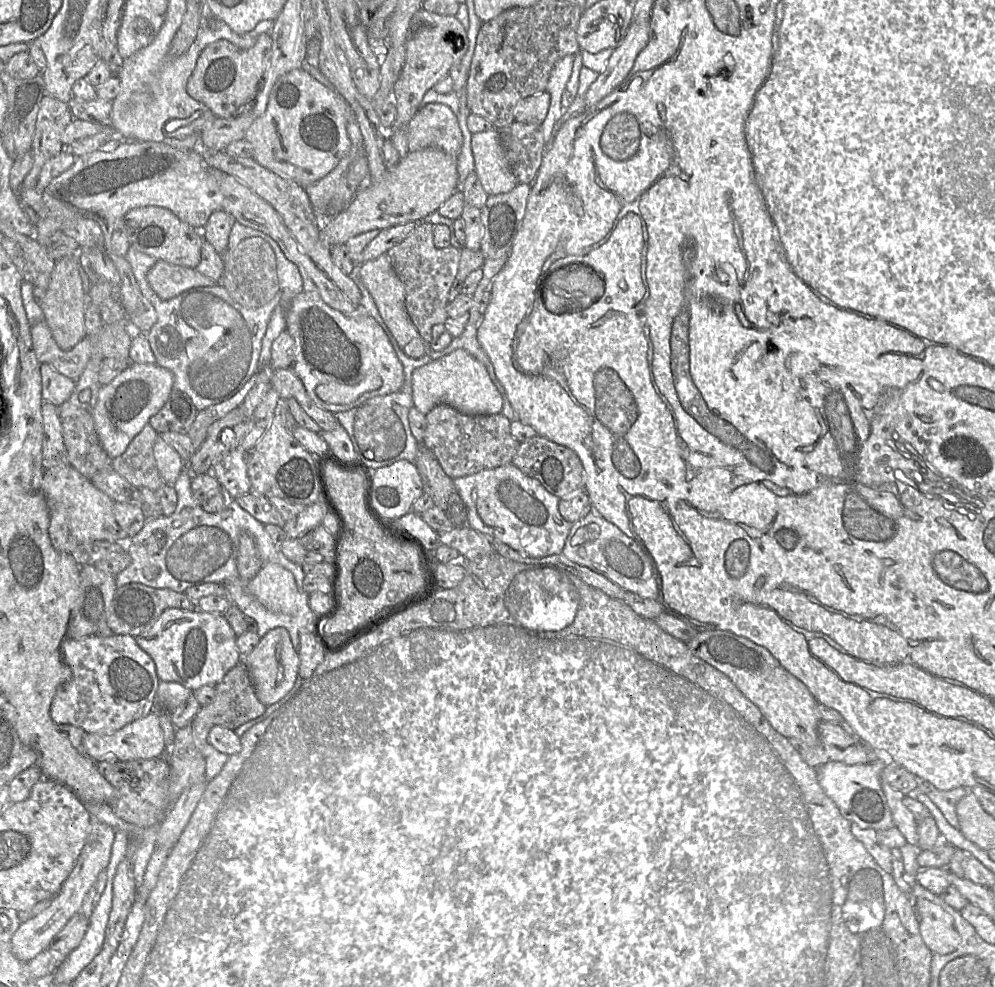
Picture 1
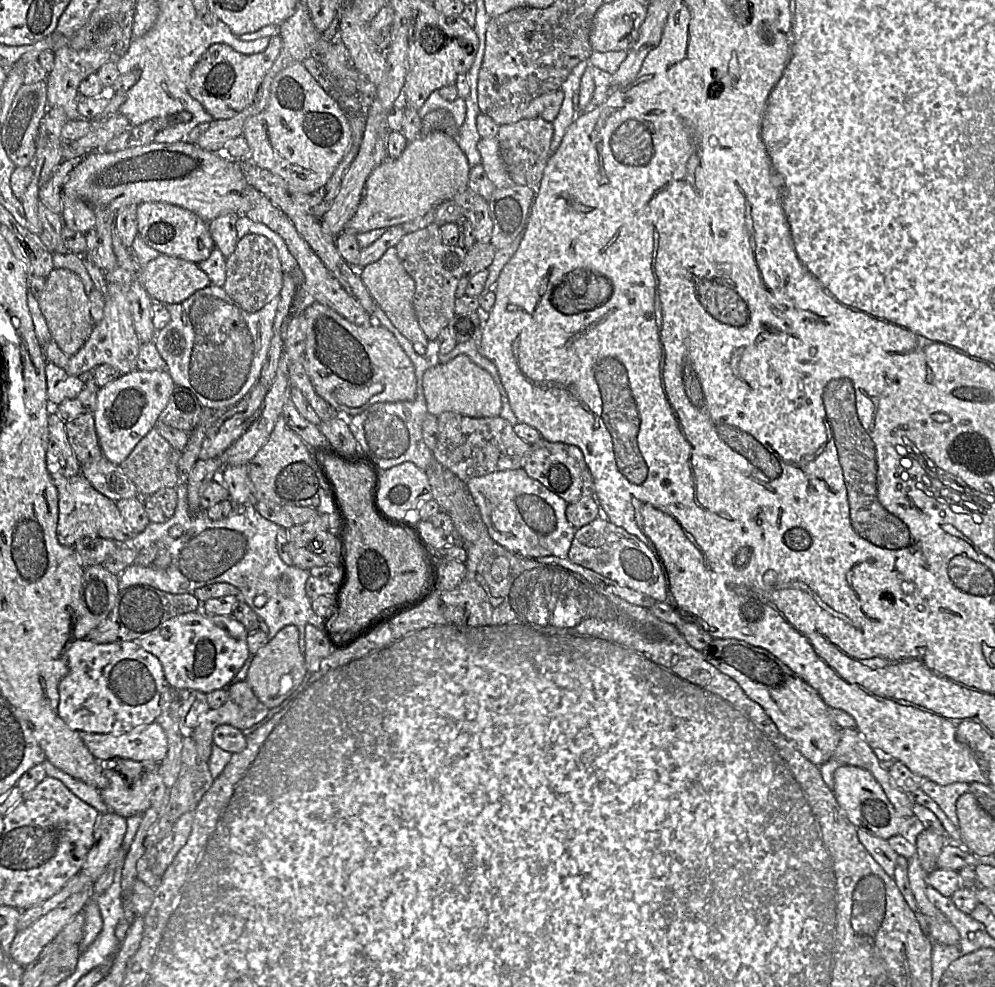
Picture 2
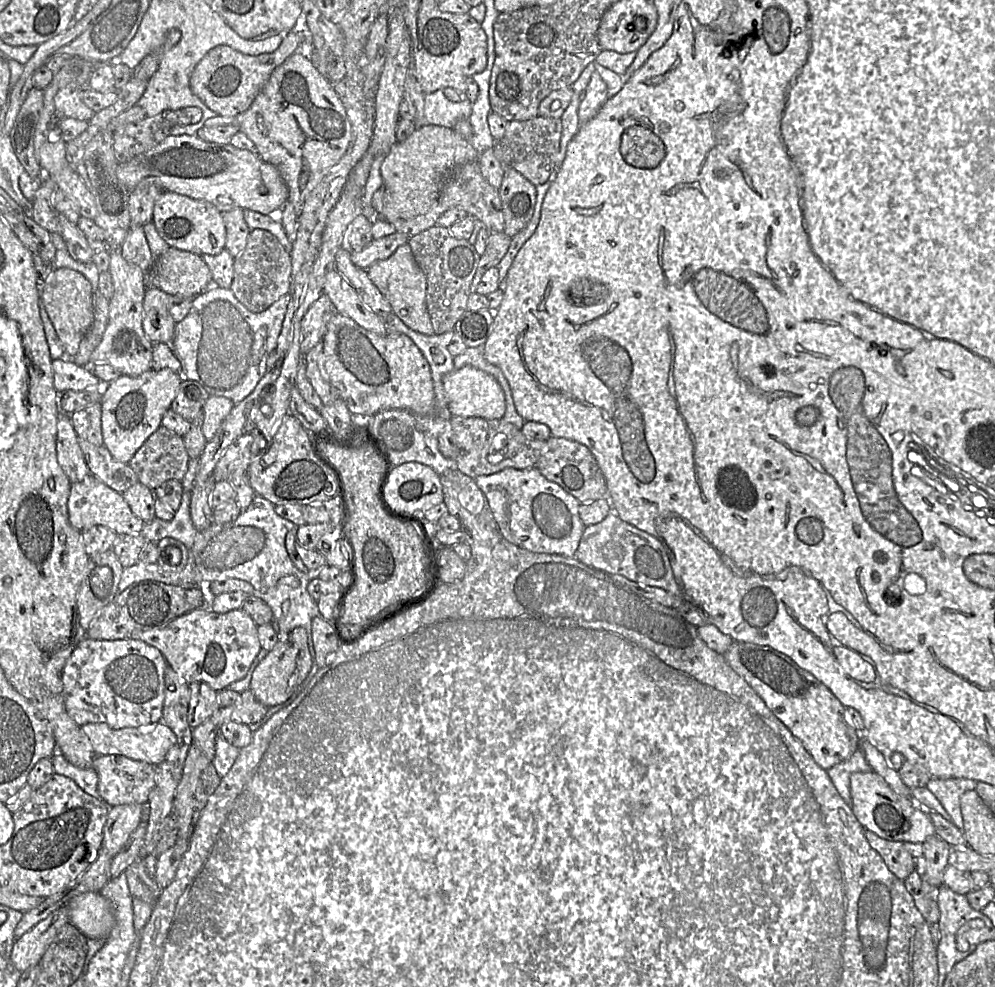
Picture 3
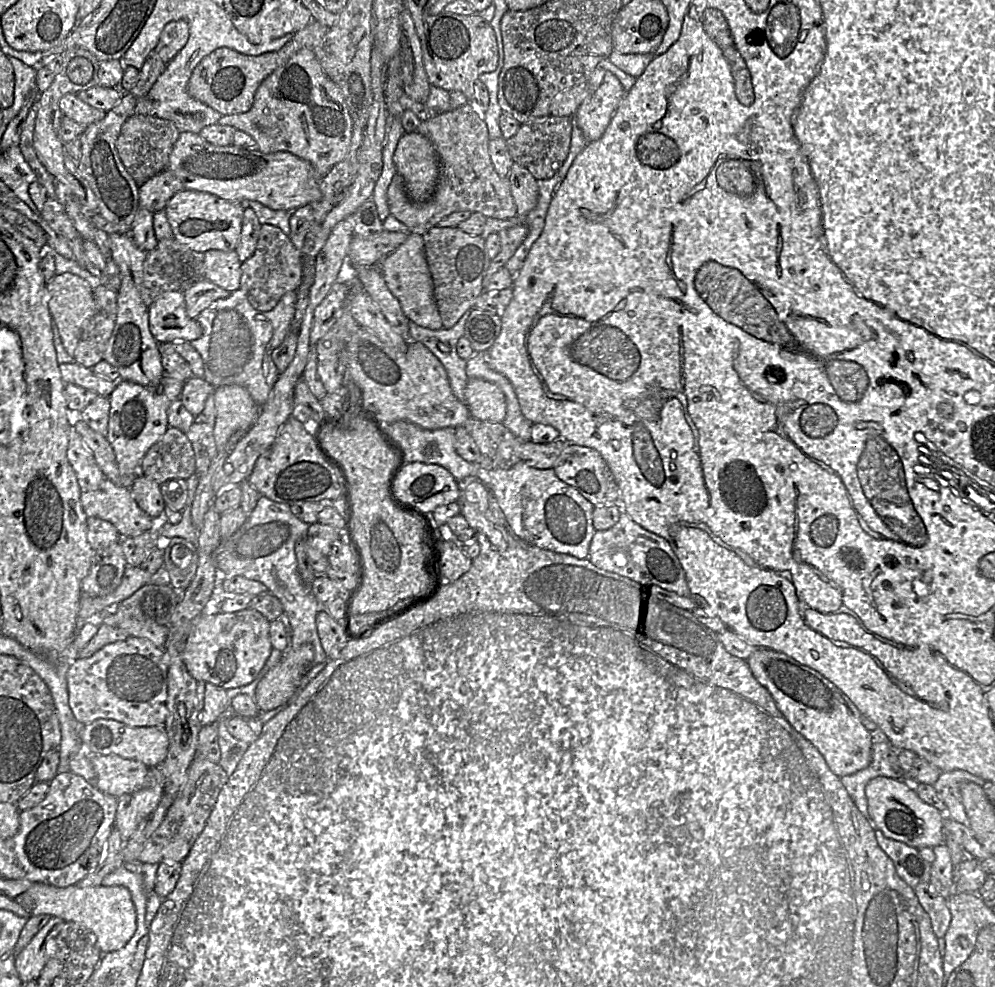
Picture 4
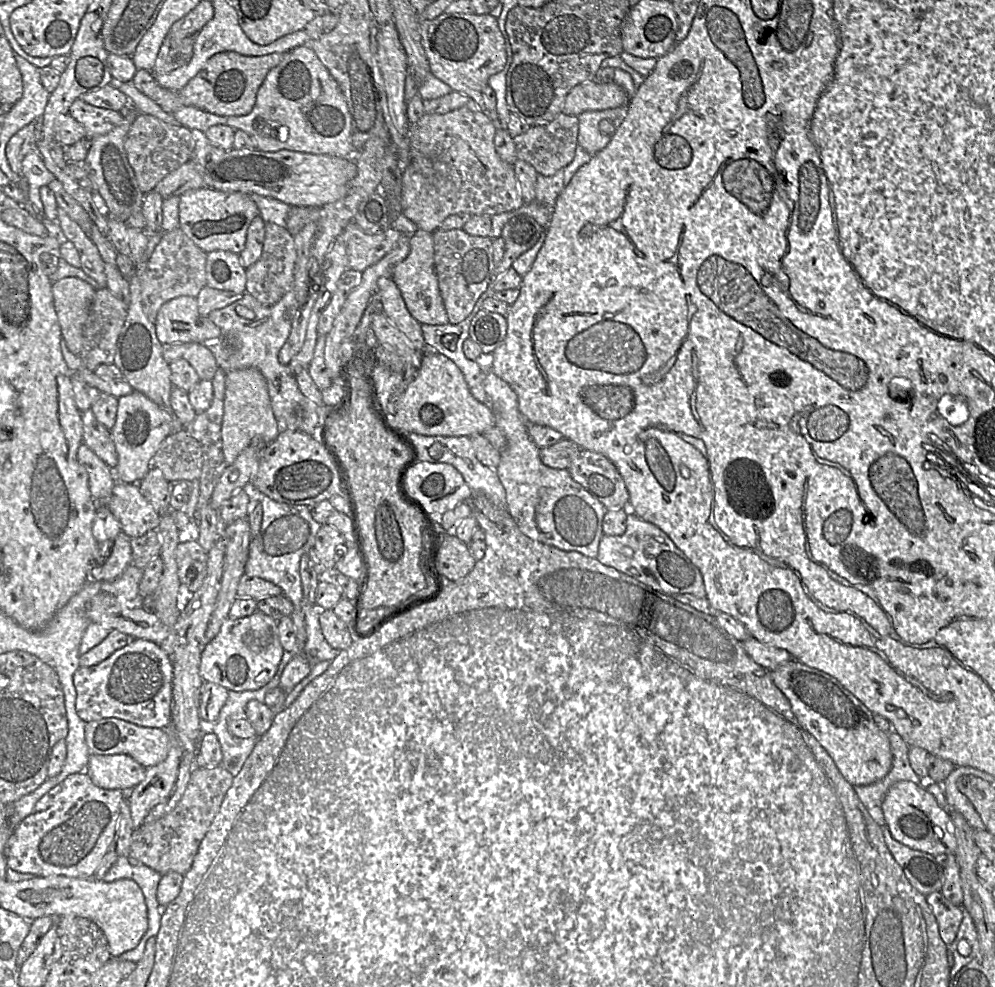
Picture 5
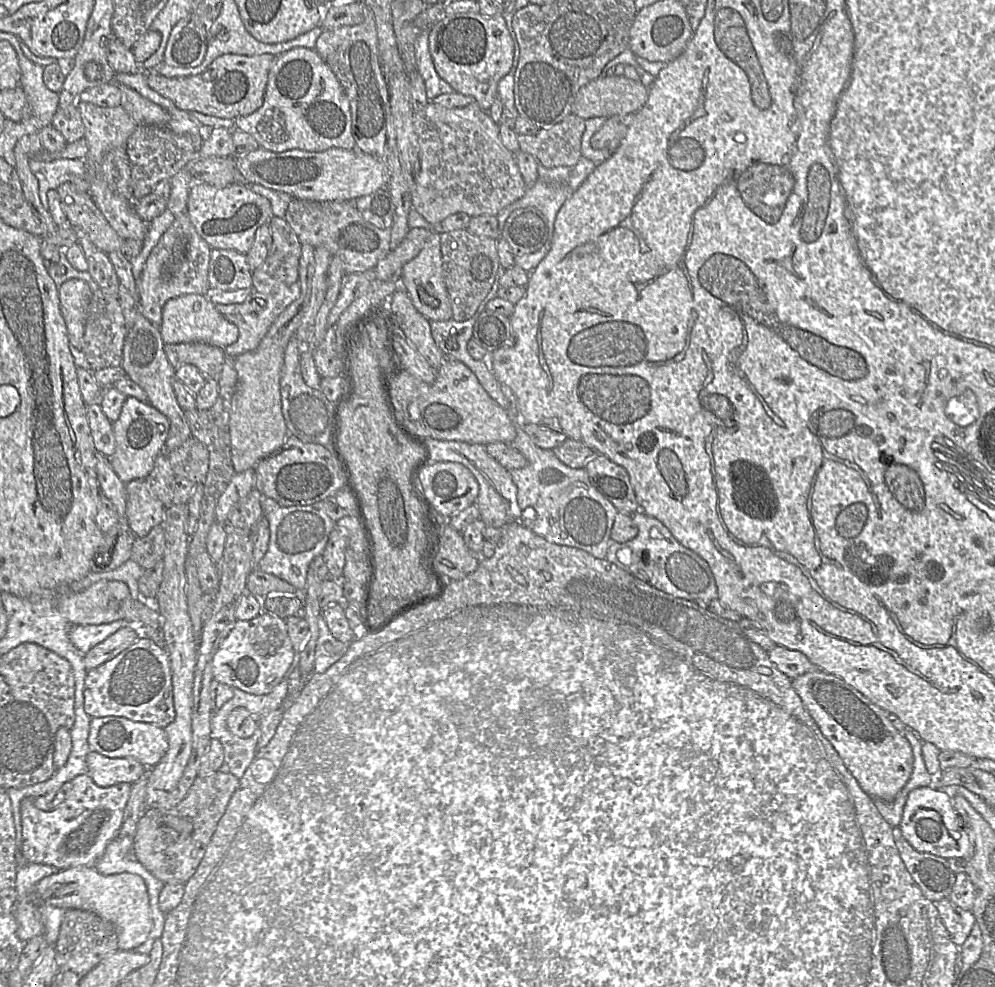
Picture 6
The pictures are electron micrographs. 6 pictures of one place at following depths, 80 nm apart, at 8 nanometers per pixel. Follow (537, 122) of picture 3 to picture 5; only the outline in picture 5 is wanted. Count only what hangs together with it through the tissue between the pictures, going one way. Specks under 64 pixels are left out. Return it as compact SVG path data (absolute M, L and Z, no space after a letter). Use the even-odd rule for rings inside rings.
M563 113L547 124L530 126L526 132L513 138L517 158L532 165L538 174L552 176L572 162L578 145L578 131L578 117Z

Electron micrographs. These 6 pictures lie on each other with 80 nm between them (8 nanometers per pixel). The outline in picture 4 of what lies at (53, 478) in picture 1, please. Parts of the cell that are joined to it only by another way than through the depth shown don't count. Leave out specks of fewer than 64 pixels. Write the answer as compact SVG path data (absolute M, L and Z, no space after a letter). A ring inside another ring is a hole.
M107 479L95 490L82 492L80 502L88 518L110 522L121 538L153 530L157 523L139 508L130 488L117 486Z

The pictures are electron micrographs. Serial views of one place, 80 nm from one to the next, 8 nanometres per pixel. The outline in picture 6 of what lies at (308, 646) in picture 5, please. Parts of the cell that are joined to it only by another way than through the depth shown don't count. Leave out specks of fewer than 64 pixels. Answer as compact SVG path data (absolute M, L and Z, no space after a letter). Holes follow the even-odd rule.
M321 616L318 627L319 637L315 648L314 673L323 673L345 655L350 643L334 638Z

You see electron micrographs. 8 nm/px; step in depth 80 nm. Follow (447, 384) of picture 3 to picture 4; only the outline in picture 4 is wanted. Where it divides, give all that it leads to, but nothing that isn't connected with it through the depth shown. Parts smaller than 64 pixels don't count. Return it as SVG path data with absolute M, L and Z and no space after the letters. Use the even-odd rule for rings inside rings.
M468 378L463 401L467 405L470 418L502 423L506 416L506 398L503 391L495 384L477 378Z

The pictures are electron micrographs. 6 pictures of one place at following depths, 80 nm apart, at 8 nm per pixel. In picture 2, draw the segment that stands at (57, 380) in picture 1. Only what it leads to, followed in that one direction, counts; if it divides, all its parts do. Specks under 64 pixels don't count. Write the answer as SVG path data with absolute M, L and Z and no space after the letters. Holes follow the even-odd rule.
M47 362L45 368L47 381L47 397L52 407L66 399L73 399L84 388L86 377L69 375L65 370L53 363Z

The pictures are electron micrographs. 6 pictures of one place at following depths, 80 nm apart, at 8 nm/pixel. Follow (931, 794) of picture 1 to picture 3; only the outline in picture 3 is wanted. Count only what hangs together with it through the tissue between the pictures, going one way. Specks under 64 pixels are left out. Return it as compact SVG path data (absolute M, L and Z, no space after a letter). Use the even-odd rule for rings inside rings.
M932 778L926 785L940 801L950 821L963 830L963 817L960 807L961 796L967 791L975 790L977 781L965 778L939 779Z

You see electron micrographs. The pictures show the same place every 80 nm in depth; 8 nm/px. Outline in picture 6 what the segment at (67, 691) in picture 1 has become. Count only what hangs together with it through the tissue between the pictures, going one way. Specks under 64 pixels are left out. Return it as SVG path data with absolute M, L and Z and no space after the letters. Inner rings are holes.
M138 637L112 660L87 671L84 710L90 718L117 716L163 729L167 727L176 713L171 665L165 648L150 639Z

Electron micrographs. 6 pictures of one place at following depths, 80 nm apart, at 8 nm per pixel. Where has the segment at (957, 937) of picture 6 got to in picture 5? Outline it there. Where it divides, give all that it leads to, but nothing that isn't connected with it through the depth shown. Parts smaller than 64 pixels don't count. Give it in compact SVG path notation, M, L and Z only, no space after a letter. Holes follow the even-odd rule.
M940 892L928 894L926 900L938 922L940 936L949 946L956 939L964 909L948 901Z

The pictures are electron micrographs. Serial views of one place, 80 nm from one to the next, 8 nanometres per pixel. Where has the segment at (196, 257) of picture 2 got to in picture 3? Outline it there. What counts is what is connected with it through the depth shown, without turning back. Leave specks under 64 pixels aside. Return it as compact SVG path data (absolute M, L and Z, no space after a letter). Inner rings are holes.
M164 191L154 204L151 221L170 248L199 256L216 255L225 249L226 229L223 213L209 202Z

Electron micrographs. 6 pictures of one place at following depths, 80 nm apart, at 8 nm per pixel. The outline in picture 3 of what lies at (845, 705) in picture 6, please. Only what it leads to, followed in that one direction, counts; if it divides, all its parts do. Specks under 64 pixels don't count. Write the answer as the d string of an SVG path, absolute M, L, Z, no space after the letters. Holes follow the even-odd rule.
M734 641L722 655L799 739L820 767L827 771L859 749L862 735L846 723L845 706L824 684L789 657L769 646L740 641Z

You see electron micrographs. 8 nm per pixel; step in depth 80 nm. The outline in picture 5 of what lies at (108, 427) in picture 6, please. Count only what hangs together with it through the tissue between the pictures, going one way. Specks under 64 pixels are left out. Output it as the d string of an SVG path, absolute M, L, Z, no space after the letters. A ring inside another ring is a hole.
M91 409L84 410L81 414L83 443L108 467L114 469L117 465L117 452L111 437L111 430L107 429L96 419Z

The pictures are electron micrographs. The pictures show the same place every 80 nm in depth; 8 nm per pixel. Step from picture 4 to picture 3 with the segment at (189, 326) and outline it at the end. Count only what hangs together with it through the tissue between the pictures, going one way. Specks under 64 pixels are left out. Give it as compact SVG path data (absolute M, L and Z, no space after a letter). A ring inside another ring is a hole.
M146 287L143 299L142 327L147 338L154 343L170 344L176 322L169 313L171 295L154 287Z

